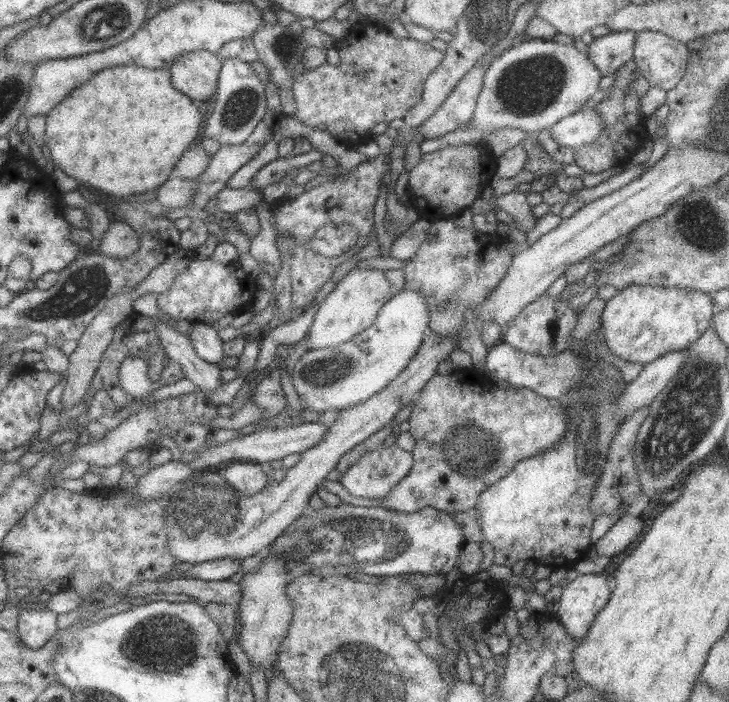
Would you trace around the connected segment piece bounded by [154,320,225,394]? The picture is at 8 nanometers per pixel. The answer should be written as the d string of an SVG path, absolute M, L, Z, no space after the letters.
M163 320L156 322L154 328L167 352L167 358L181 366L184 379L206 391L206 394L214 393L216 390L223 391L225 385L222 384L220 377L222 368L200 358L190 337L178 333Z

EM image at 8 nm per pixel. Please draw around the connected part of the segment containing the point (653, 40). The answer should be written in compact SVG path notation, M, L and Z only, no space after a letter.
M646 29L636 33L633 60L652 87L672 90L684 76L688 55L686 44L662 32Z

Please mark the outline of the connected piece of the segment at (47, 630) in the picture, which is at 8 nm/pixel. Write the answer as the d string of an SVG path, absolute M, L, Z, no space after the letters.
M45 609L21 610L17 632L21 641L30 648L42 648L59 630L56 612Z

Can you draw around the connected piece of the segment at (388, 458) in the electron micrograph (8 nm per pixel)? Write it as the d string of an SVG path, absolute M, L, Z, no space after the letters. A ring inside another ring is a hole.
M379 444L376 448L365 452L363 457L344 472L338 480L352 496L379 499L386 496L391 488L410 472L414 461L412 452L396 444L388 447Z

